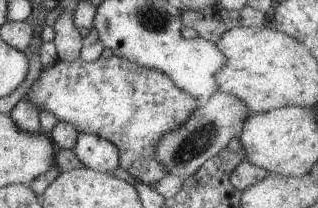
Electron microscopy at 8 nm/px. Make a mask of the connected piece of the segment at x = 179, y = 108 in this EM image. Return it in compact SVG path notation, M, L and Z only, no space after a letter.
M115 55L110 58L100 57L93 62L81 58L70 63L58 60L55 66L41 72L26 95L32 98L40 110L51 111L59 121L70 122L79 132L93 133L111 141L120 152L120 166L133 178L150 187L155 187L168 175L165 165L156 157L160 138L183 126L201 102L192 94L182 91L162 70L150 69Z

